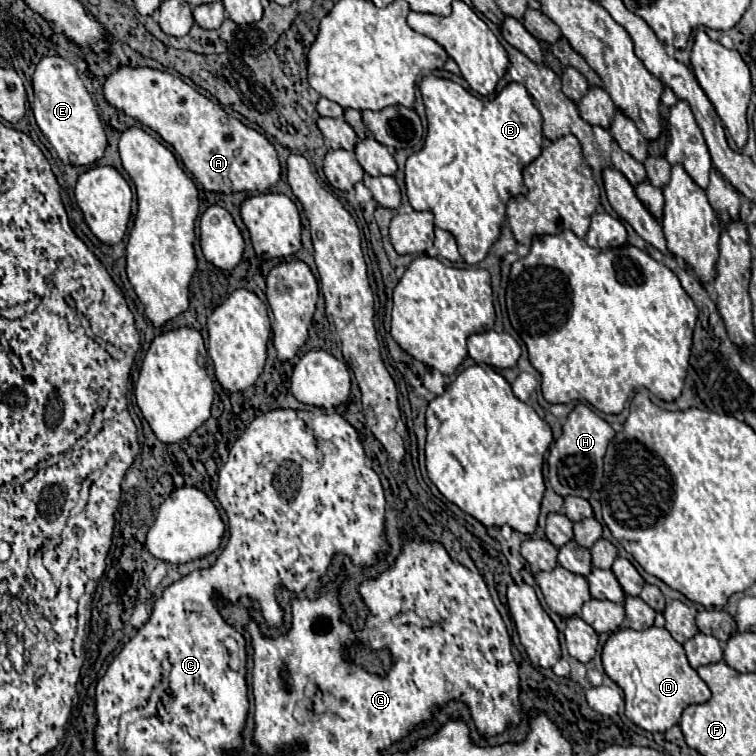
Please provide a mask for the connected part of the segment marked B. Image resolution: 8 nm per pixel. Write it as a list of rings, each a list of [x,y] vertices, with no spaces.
[[[431,75],[423,77],[419,89],[425,101],[429,125],[425,147],[413,153],[405,165],[407,197],[415,211],[431,211],[435,215],[435,225],[455,237],[463,259],[469,265],[477,265],[487,257],[487,253],[501,235],[503,221],[507,217],[507,201],[527,191],[523,183],[523,169],[541,153],[543,117],[521,83],[509,83],[493,99],[473,97],[459,83],[449,79],[437,79]]]

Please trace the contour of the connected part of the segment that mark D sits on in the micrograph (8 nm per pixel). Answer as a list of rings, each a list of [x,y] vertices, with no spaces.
[[[619,629],[603,645],[601,659],[605,673],[625,693],[625,715],[649,733],[665,733],[679,723],[685,707],[707,703],[711,699],[711,691],[705,681],[689,667],[683,645],[679,645],[667,629]]]

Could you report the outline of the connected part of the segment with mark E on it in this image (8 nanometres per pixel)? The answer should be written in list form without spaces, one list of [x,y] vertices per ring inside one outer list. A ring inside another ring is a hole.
[[[59,55],[41,59],[33,75],[33,91],[35,91],[35,99],[31,109],[33,109],[35,121],[41,133],[57,151],[59,159],[65,165],[79,165],[79,167],[97,163],[105,153],[107,137],[105,137],[101,119],[97,115],[95,103],[87,93],[83,81],[79,79],[75,67]]]

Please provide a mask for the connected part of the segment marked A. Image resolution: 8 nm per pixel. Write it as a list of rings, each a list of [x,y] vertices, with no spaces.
[[[121,67],[105,81],[103,91],[113,107],[139,119],[173,145],[185,169],[205,191],[265,193],[279,183],[281,165],[269,139],[235,117],[227,117],[219,103],[203,97],[183,79],[147,67]]]

